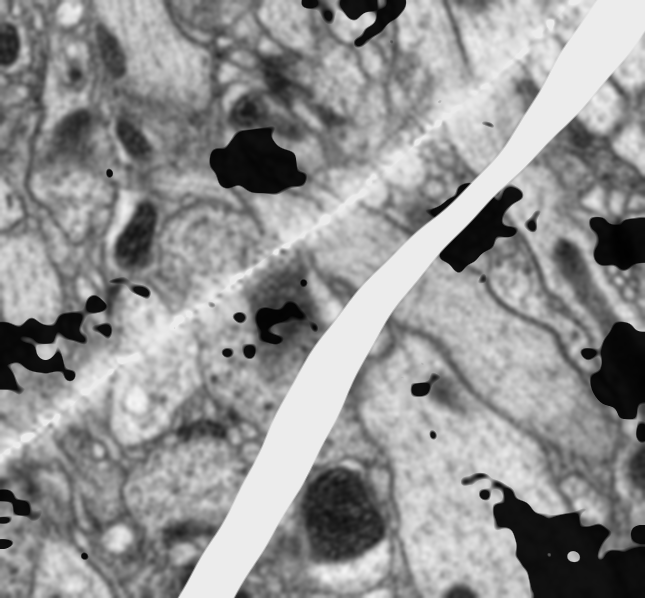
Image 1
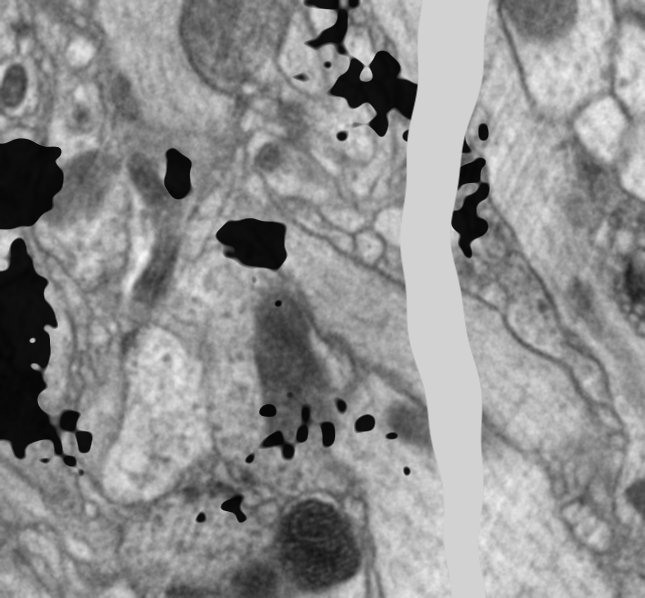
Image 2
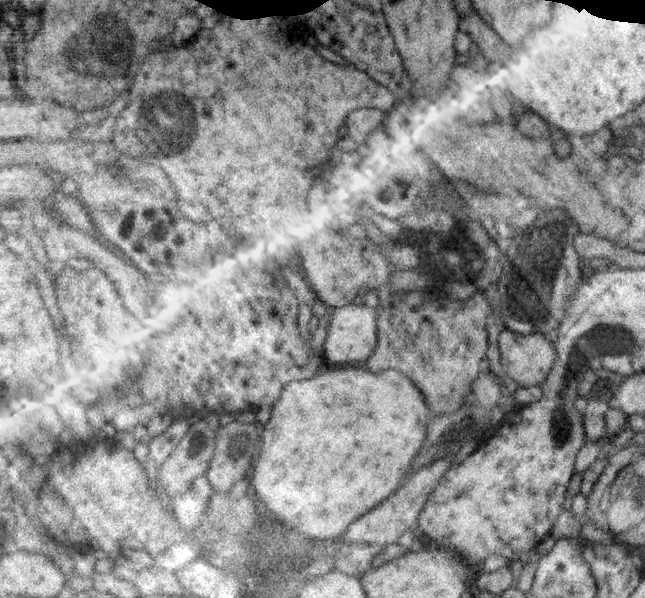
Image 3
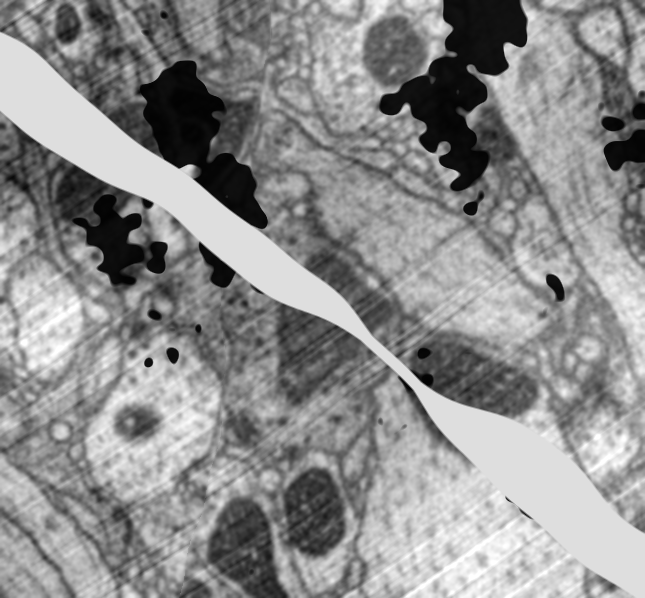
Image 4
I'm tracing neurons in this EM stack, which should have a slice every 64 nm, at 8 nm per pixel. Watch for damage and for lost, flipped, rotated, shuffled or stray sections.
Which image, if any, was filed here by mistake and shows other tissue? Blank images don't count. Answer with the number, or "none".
3

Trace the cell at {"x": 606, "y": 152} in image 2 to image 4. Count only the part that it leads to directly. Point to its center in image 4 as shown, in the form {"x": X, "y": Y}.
{"x": 602, "y": 30}

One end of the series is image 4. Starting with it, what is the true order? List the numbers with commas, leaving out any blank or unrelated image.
4, 2, 1

